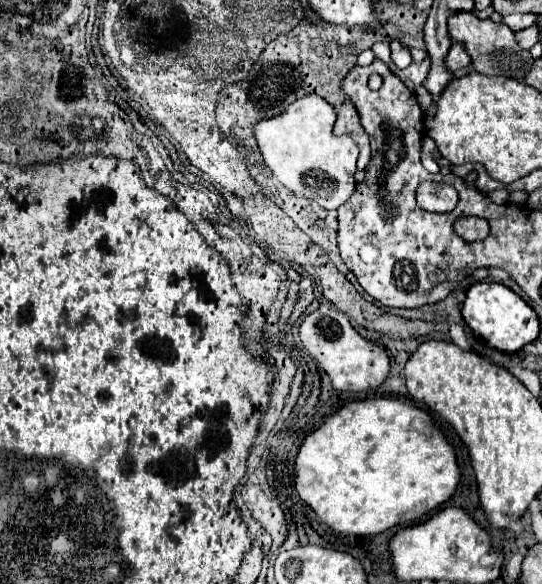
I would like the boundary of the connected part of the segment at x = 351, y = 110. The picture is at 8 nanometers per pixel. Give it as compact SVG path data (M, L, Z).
M346 100L338 112L338 118L336 118L336 126L334 126L334 134L336 136L342 136L342 134L350 134L354 138L354 142L358 144L360 148L360 156L358 156L358 170L364 170L366 164L370 162L372 158L372 152L370 152L370 144L368 144L368 134L366 130L362 128L360 124L360 116L358 116L358 110L354 108L354 102Z

